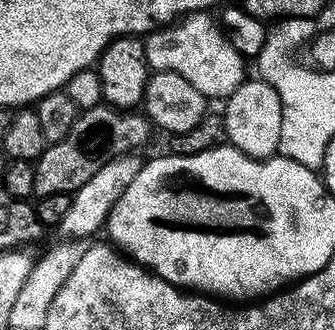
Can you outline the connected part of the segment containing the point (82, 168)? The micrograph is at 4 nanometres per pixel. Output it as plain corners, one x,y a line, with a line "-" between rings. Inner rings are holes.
102,106
87,108
78,115
71,134
63,142
48,145
45,153
33,164
35,186
33,196
40,198
47,194
72,194
77,192
114,156
128,156
136,153
149,140
151,125
144,115
137,110
121,110

